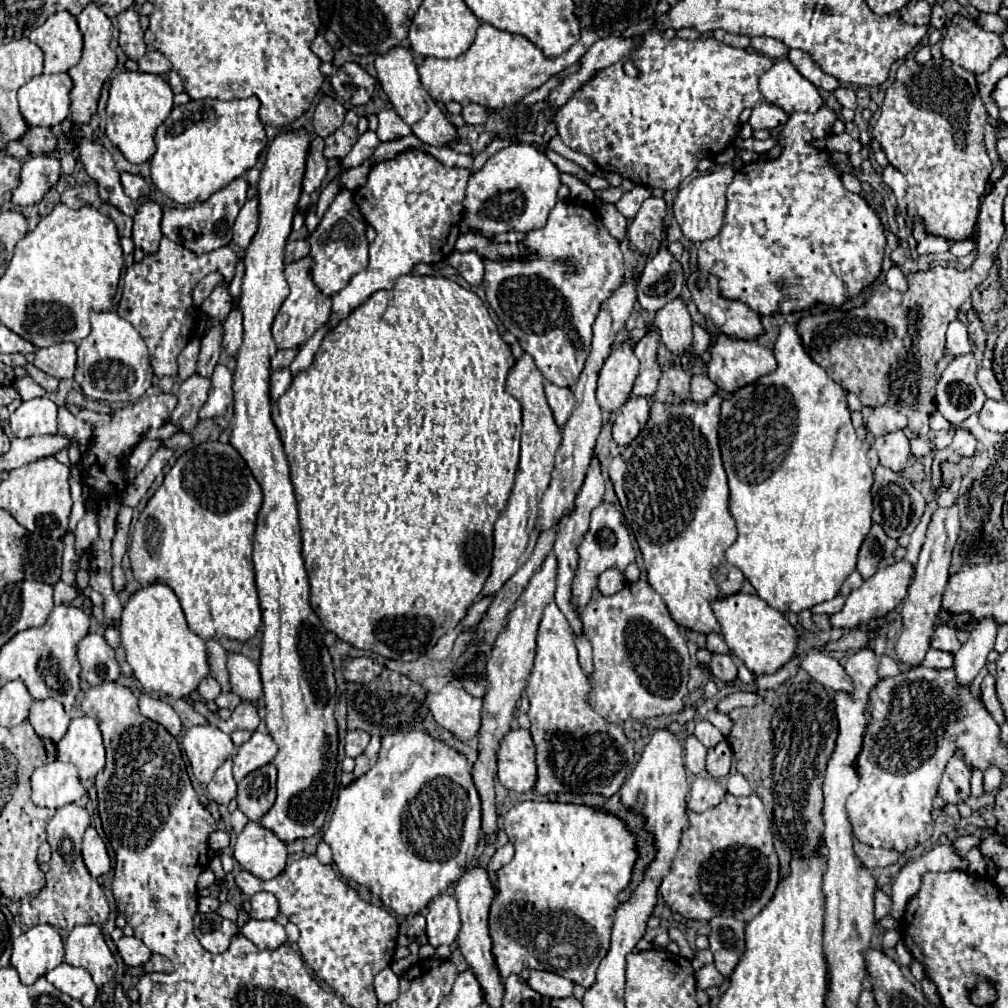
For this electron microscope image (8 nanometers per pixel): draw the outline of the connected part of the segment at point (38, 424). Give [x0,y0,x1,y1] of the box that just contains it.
[9,397,57,439]

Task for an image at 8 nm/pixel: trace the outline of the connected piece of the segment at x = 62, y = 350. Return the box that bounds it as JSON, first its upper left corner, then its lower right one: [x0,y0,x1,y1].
[33,343,75,379]

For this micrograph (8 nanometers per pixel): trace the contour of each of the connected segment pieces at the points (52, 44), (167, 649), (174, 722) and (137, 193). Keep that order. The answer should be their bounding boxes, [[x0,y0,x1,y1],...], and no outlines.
[[29,11,83,73],[119,583,209,699],[139,693,181,737],[121,173,149,201]]

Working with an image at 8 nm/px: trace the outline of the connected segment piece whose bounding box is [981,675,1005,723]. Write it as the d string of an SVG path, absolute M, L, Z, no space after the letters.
M985 675L983 683L981 683L981 701L985 705L985 709L991 713L991 717L997 723L1005 723L1005 715L1003 709L997 701L997 693L995 693L995 677L993 675Z

